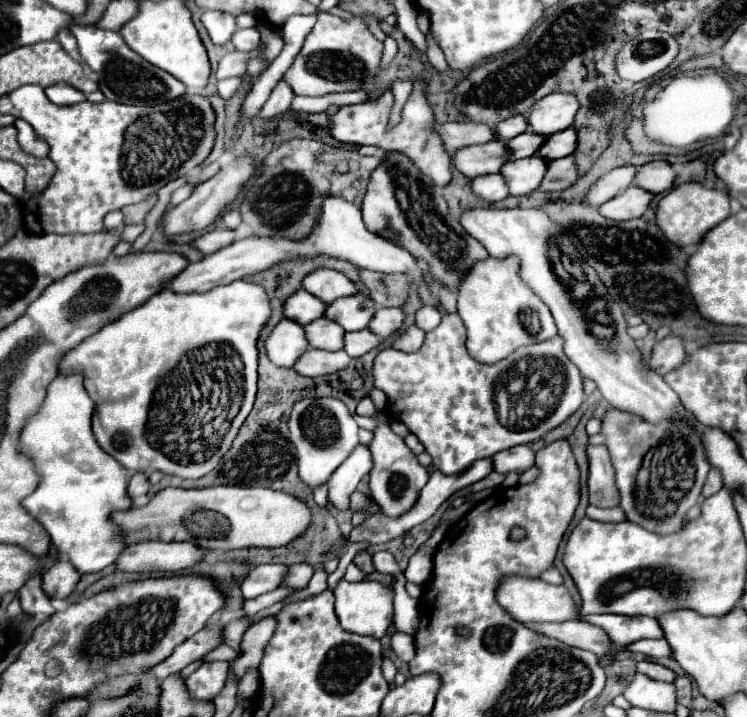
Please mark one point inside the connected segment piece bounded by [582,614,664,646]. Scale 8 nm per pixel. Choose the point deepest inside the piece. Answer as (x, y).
(624, 630)

